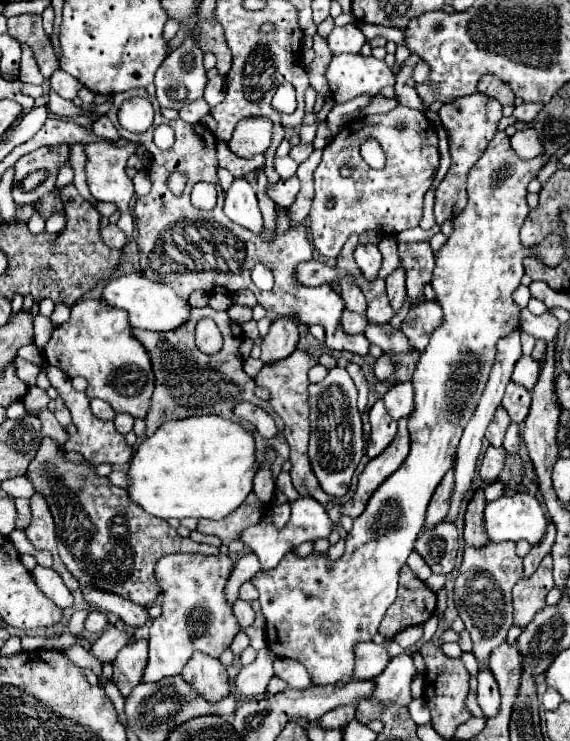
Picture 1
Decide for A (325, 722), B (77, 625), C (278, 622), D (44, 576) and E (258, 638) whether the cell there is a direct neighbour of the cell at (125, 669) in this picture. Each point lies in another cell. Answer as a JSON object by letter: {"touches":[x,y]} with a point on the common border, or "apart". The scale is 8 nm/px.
{"A":"apart","B":"apart","C":"apart","D":"apart","E":"apart"}

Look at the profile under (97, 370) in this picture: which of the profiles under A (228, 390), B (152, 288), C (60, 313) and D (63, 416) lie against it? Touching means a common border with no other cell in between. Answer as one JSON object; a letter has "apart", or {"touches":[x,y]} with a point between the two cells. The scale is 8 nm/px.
{"A":{"touches":[151,368]},"B":{"touches":[120,309]},"C":{"touches":[66,320]},"D":"apart"}

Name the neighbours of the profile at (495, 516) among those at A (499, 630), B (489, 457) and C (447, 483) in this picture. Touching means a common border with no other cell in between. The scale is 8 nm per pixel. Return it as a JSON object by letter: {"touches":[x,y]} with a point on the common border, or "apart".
{"A":{"touches":[503,541]},"B":"apart","C":"apart"}

